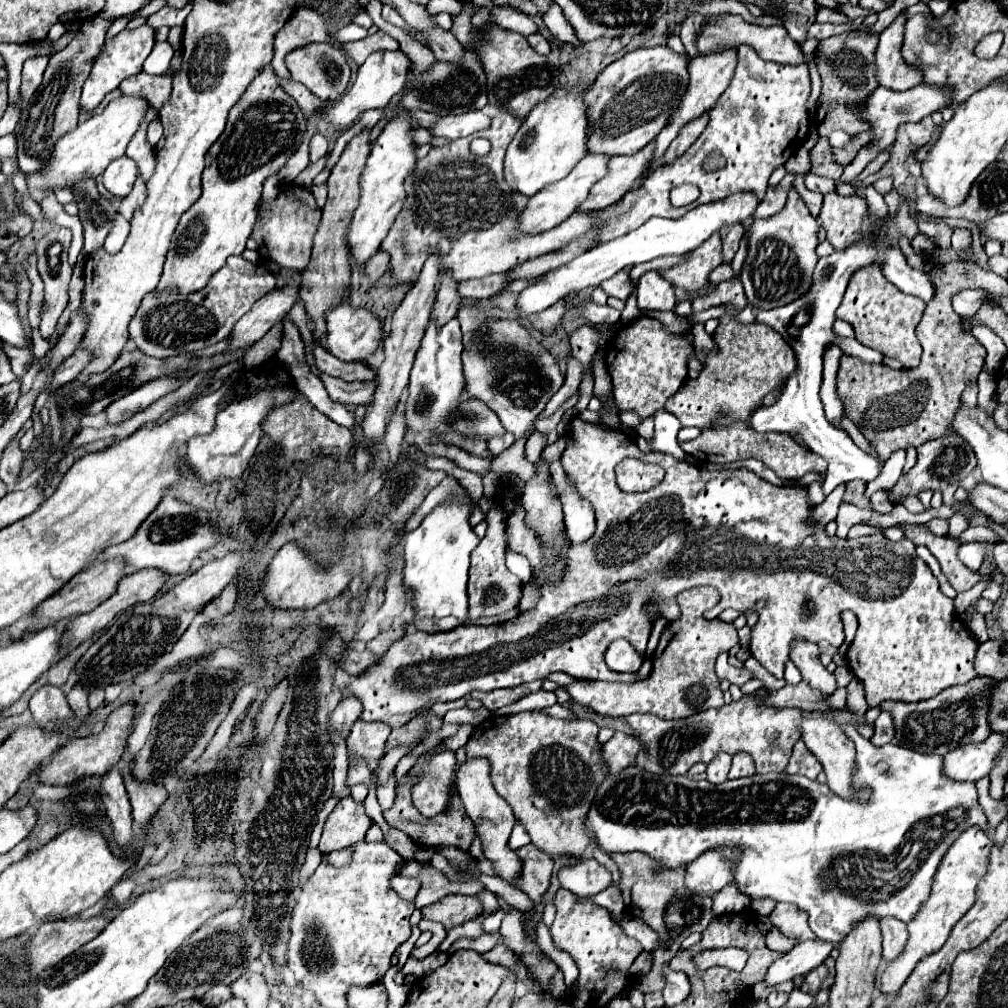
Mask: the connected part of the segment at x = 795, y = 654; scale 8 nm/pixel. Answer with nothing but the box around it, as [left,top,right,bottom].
[792,642,838,694]

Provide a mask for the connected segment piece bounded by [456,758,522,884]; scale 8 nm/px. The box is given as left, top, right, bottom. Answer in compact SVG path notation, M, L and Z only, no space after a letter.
M480 758L468 760L458 772L456 788L458 788L458 794L464 802L464 806L466 806L466 814L472 818L472 822L476 826L478 838L482 842L484 858L494 864L496 876L500 876L502 880L514 884L514 878L518 878L520 870L522 870L520 856L516 852L512 852L512 848L508 848L508 838L512 834L516 818L514 818L514 812L508 806L508 802L504 802L504 798L500 798L500 794L496 794L496 790L492 786L490 764L486 760L480 760Z

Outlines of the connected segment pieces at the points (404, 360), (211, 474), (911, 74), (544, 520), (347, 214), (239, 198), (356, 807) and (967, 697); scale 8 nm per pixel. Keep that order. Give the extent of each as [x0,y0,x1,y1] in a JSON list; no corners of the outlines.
[[362,256,440,442],[186,388,296,484],[876,14,922,90],[522,456,564,544],[300,130,370,342],[156,66,306,294],[320,796,372,852],[880,676,1006,754]]

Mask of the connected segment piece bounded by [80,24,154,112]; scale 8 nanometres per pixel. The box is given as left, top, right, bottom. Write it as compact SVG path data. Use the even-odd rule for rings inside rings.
M148 24L136 28L136 30L122 30L120 34L116 34L114 38L108 38L104 44L102 54L98 56L84 88L82 88L82 98L80 98L80 110L84 112L92 112L108 92L116 90L120 86L120 82L132 74L142 72L142 64L148 58L148 54L154 48L154 28L150 28Z

